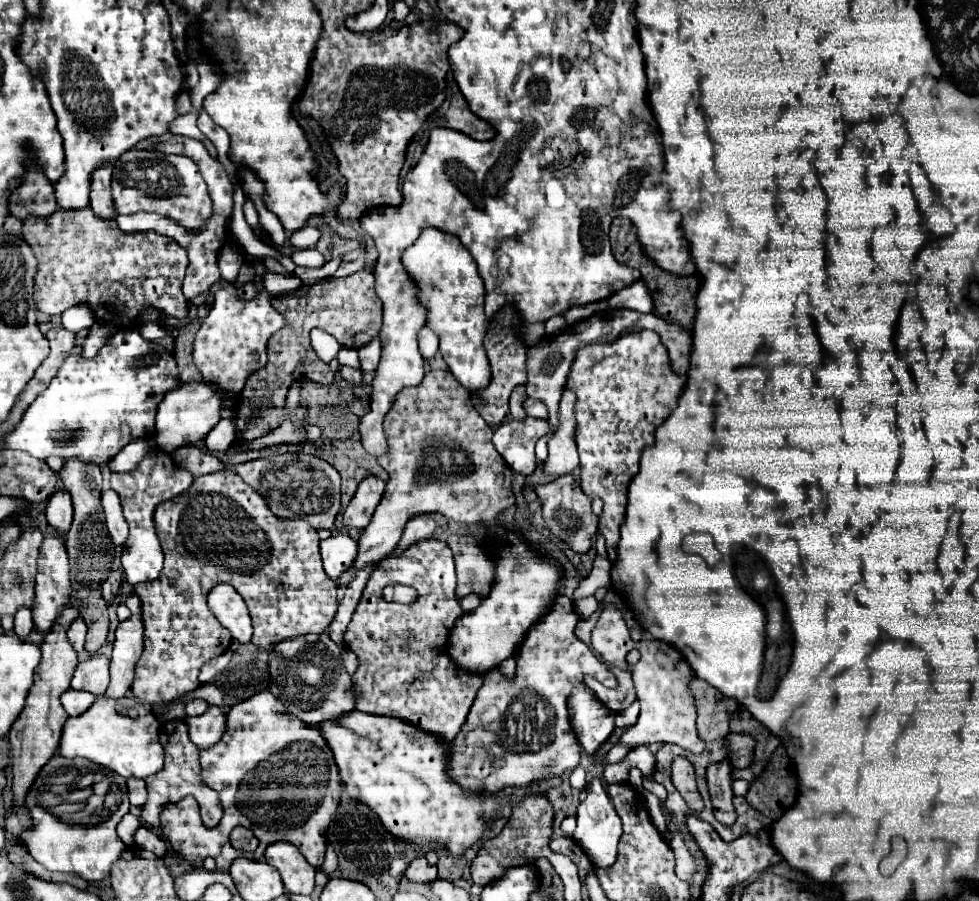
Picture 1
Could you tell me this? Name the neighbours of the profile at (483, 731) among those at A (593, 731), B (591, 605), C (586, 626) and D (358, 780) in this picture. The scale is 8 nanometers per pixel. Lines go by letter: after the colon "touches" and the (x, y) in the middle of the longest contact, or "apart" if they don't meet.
A: touches (569, 716)
B: touches (576, 612)
C: touches (577, 636)
D: touches (457, 783)

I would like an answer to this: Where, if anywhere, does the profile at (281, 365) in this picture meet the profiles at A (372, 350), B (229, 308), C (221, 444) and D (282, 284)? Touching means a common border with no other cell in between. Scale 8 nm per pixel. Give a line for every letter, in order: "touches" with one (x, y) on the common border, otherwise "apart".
A: touches (368, 342)
B: touches (266, 344)
C: touches (234, 430)
D: touches (287, 292)

